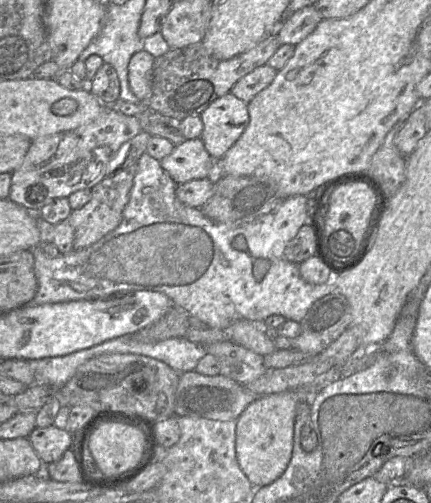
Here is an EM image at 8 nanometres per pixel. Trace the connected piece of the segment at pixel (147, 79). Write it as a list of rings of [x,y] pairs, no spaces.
[[[141,49],[132,55],[128,64],[128,81],[131,91],[140,102],[147,102],[152,94],[153,57]]]

